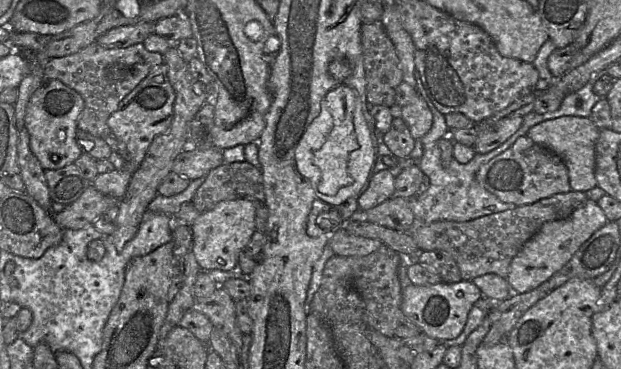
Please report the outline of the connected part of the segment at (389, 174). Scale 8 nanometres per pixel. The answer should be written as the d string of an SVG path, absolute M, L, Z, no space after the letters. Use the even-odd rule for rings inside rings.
M389 169L374 172L368 188L358 199L359 209L367 211L390 199L395 191L395 178L395 172Z

